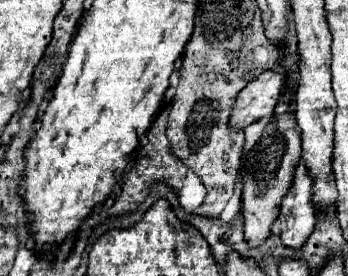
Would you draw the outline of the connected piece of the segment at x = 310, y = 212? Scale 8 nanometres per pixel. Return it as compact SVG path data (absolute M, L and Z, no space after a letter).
M304 162L298 164L292 188L288 196L282 200L280 210L280 240L286 248L302 248L304 240L308 240L308 232L312 232L316 224L316 208L310 202L312 198L312 178Z

